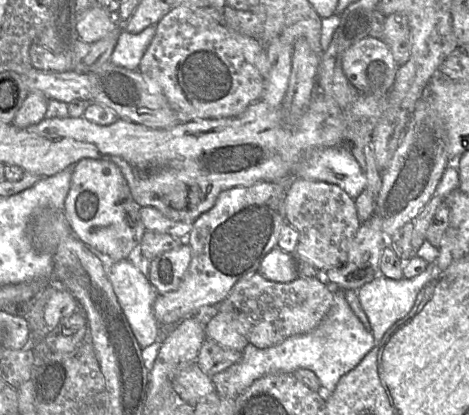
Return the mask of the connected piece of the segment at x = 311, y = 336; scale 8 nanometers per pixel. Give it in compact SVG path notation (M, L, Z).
M335 283L328 284L333 293L333 304L325 319L313 331L287 338L282 343L260 349L248 344L241 359L211 379L215 392L221 397L236 398L251 384L269 374L293 374L303 368L312 371L321 388L332 393L339 380L352 371L375 346L373 335L367 331L347 302L344 291Z

